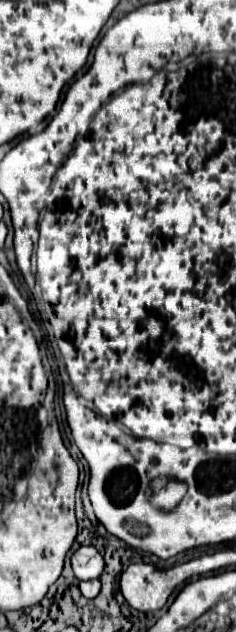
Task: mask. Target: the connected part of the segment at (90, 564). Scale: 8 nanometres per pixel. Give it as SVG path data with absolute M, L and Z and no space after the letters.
M80 546L72 554L72 568L78 580L94 580L104 570L104 558L94 546Z

